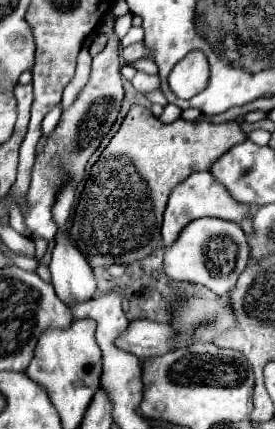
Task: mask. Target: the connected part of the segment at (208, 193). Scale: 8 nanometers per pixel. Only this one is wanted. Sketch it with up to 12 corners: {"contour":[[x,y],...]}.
{"contour":[[209,173],[179,183],[163,219],[165,247],[201,217],[241,223],[253,209]]}

